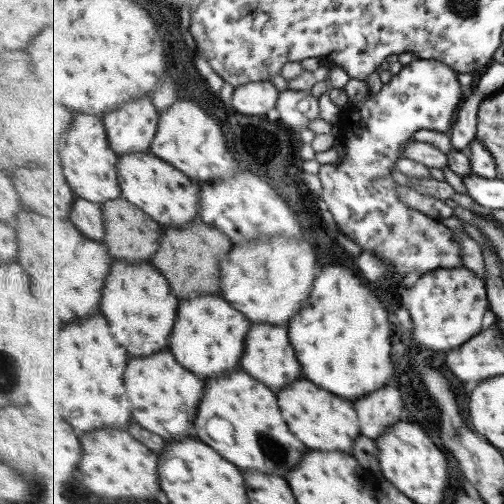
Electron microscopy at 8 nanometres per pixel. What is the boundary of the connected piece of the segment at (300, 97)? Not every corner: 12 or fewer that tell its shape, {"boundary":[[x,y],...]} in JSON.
{"boundary":[[285,90],[277,99],[285,126],[307,128],[319,118],[319,100]]}

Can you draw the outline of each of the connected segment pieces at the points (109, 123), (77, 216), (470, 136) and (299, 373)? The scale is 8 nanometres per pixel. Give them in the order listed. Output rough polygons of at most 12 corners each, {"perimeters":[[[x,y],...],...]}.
{"perimeters":[[[150,97],[107,112],[111,148],[151,152],[161,112]],[[78,197],[70,220],[85,237],[106,240],[102,203]],[[473,88],[449,132],[456,150],[468,152],[478,135],[483,94]],[[251,324],[241,366],[275,390],[305,377],[289,328]]]}

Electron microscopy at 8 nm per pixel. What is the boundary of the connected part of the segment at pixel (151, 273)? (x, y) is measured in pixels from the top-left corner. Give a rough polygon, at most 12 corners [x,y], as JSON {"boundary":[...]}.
{"boundary":[[149,262],[114,264],[101,308],[131,356],[169,349],[181,300]]}

